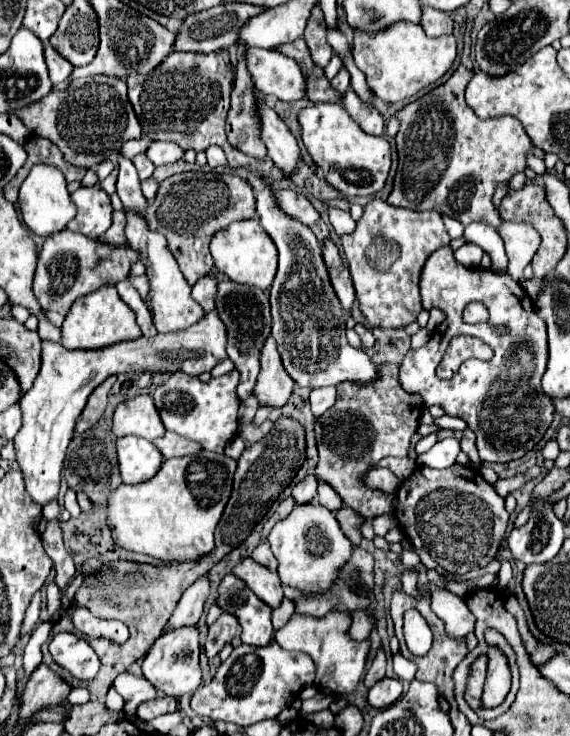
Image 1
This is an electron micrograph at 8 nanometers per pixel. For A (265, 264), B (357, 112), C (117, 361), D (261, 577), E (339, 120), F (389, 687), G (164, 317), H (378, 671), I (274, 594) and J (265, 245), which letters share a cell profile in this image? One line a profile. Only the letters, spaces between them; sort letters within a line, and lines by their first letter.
A J
B
C
D I
E
F
G
H

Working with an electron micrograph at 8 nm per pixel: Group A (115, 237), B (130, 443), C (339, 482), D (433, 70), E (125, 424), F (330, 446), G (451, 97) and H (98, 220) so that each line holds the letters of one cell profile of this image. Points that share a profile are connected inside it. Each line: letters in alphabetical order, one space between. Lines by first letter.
A
B
C F
D
E
G
H

